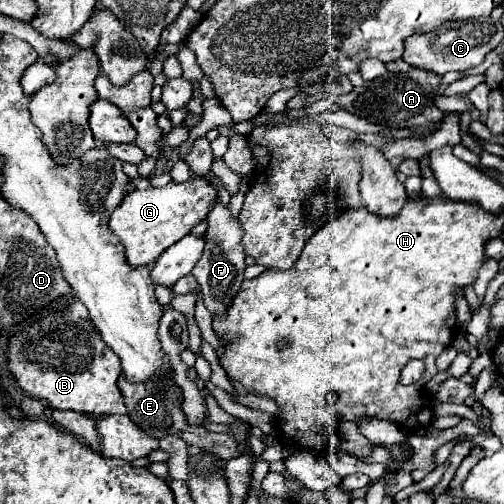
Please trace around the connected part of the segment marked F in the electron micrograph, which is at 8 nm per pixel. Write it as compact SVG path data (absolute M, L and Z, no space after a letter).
M220 199L214 201L206 221L208 221L208 229L204 233L204 241L206 241L204 255L192 269L192 275L196 277L196 281L202 287L206 309L214 315L222 315L226 311L226 305L232 301L230 297L234 297L238 293L240 283L244 279L246 255L244 255L244 245L242 245L242 225L240 225L238 217L232 215L230 207L220 203Z

